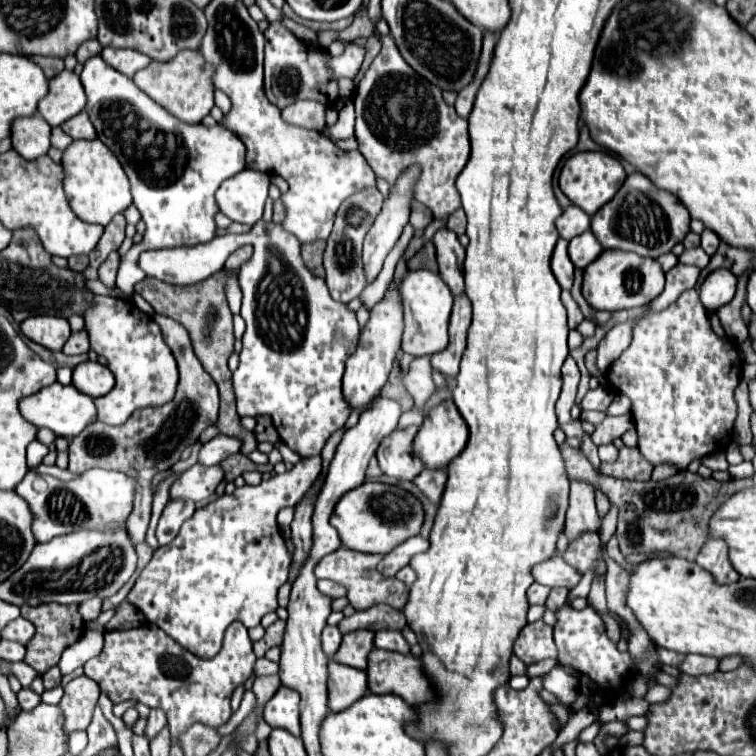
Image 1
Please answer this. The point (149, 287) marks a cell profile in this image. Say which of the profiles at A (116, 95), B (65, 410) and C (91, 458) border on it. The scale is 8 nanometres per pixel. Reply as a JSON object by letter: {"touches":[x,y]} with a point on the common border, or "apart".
{"A":{"touches":[138,282]},"B":"apart","C":{"touches":[197,358]}}

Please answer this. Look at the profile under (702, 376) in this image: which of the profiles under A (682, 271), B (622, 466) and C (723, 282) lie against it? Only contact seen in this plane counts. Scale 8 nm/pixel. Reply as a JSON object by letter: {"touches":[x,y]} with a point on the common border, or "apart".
{"A":{"touches":[672,302]},"B":{"touches":[644,457]},"C":{"touches":[701,302]}}

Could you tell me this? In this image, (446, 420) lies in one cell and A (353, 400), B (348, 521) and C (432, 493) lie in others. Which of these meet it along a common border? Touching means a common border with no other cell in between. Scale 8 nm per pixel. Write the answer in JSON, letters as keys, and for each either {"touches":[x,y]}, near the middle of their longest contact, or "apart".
{"A":"apart","B":"apart","C":{"touches":[435,471]}}

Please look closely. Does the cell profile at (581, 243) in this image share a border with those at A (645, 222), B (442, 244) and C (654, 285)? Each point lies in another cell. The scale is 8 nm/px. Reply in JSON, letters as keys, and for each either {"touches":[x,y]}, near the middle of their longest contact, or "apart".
{"A":{"touches":[597,238]},"B":"apart","C":{"touches":[594,260]}}

